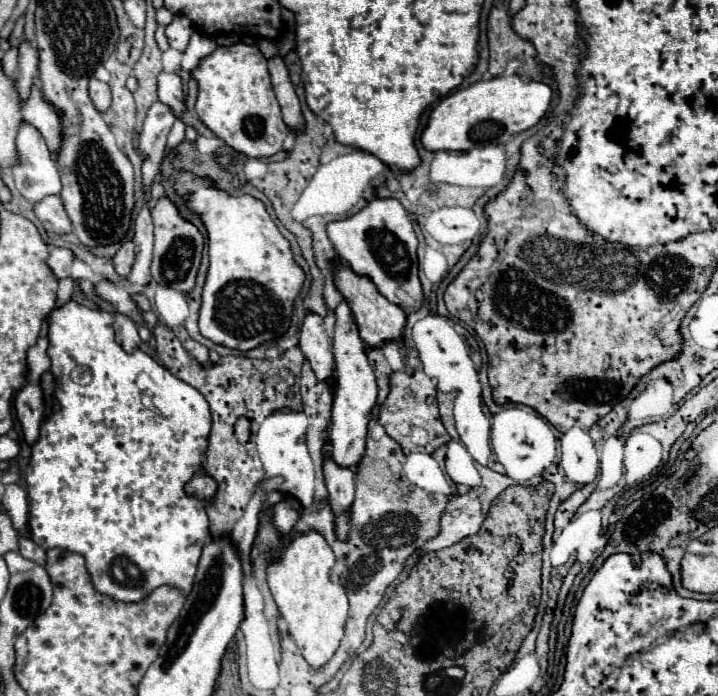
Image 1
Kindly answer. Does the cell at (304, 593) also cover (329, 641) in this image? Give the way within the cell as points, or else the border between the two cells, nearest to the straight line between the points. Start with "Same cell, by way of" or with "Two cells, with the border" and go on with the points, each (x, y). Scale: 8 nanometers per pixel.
Same cell, by way of (326, 614)

